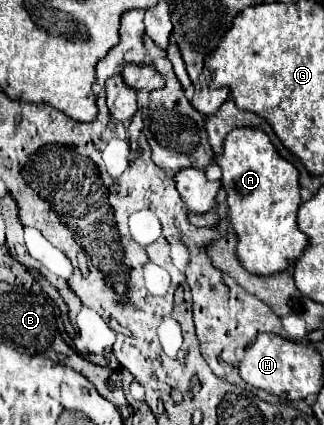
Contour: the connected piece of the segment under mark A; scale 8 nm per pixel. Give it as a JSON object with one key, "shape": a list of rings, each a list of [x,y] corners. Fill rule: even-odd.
{"shape":[[[236,127],[236,131],[228,133],[218,165],[222,167],[222,187],[228,195],[226,203],[232,215],[234,231],[238,235],[238,257],[244,269],[256,275],[274,275],[284,269],[290,269],[296,263],[296,259],[302,255],[304,247],[308,245],[308,237],[300,231],[296,223],[296,211],[302,203],[298,169],[290,161],[280,157],[270,137],[258,127]]]}

